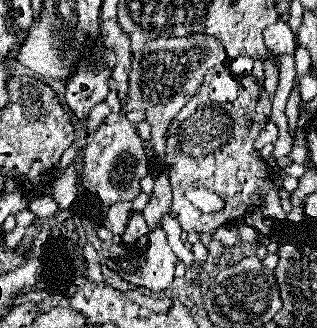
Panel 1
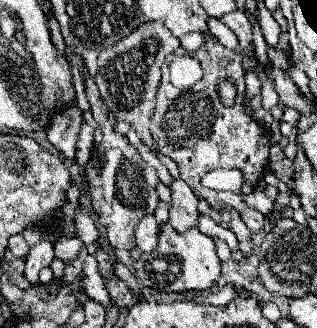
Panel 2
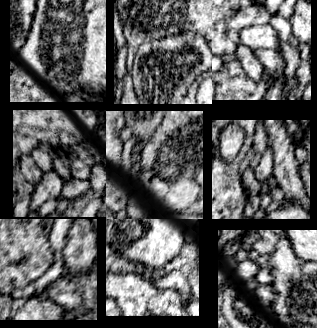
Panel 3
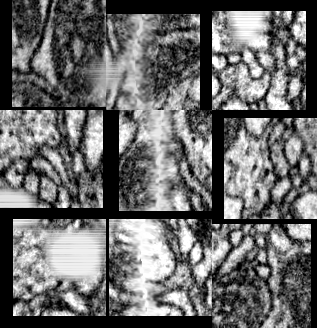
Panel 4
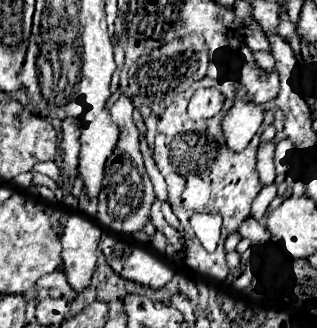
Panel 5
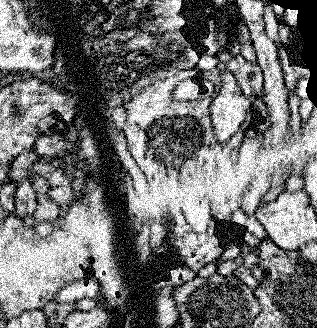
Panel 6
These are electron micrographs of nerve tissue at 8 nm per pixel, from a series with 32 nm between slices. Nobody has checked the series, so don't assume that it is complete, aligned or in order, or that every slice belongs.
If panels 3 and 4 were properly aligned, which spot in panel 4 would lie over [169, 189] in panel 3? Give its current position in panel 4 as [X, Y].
[205, 146]

